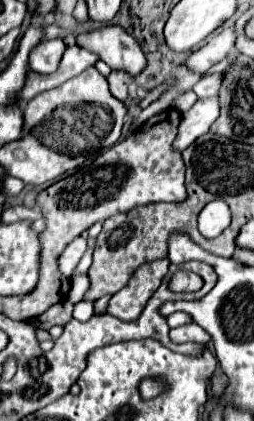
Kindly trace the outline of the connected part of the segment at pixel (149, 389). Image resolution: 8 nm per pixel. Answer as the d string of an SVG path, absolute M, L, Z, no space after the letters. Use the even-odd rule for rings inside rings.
M147 378L140 384L139 391L143 399L152 399L157 397L166 389L166 383L160 379Z

